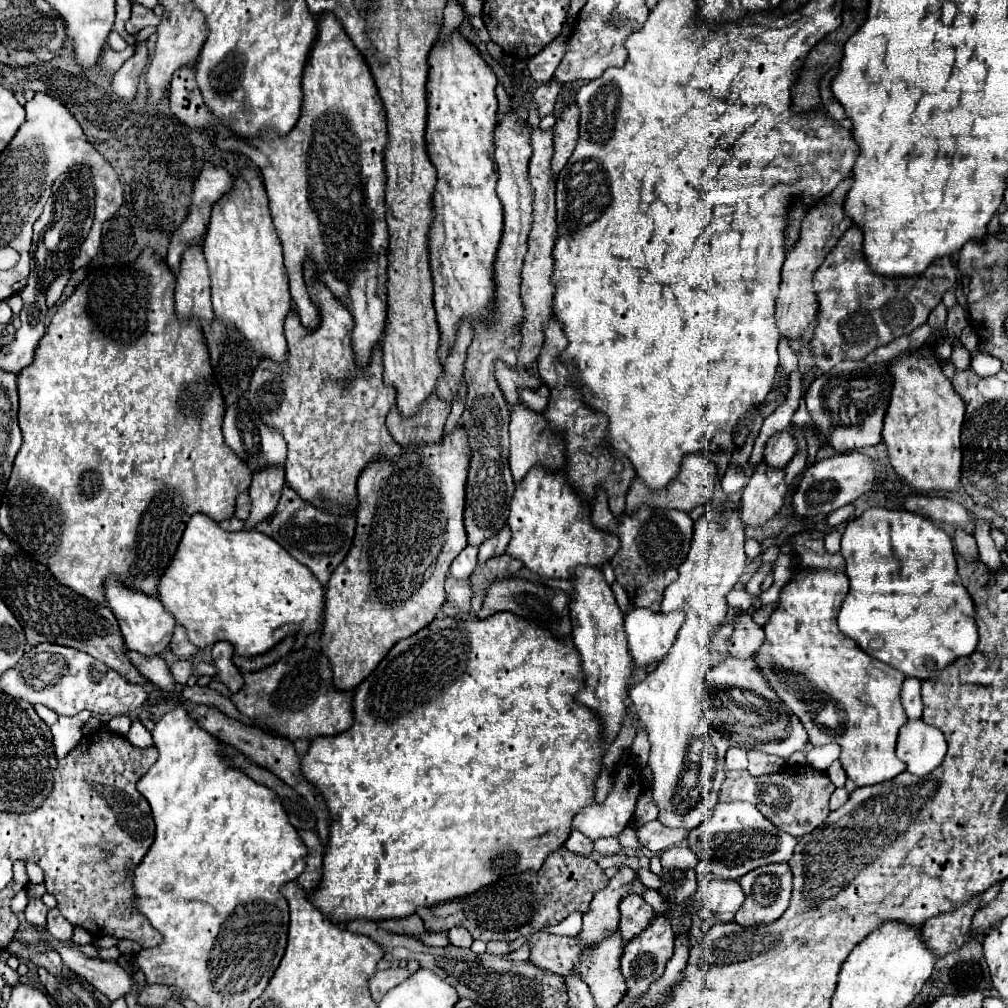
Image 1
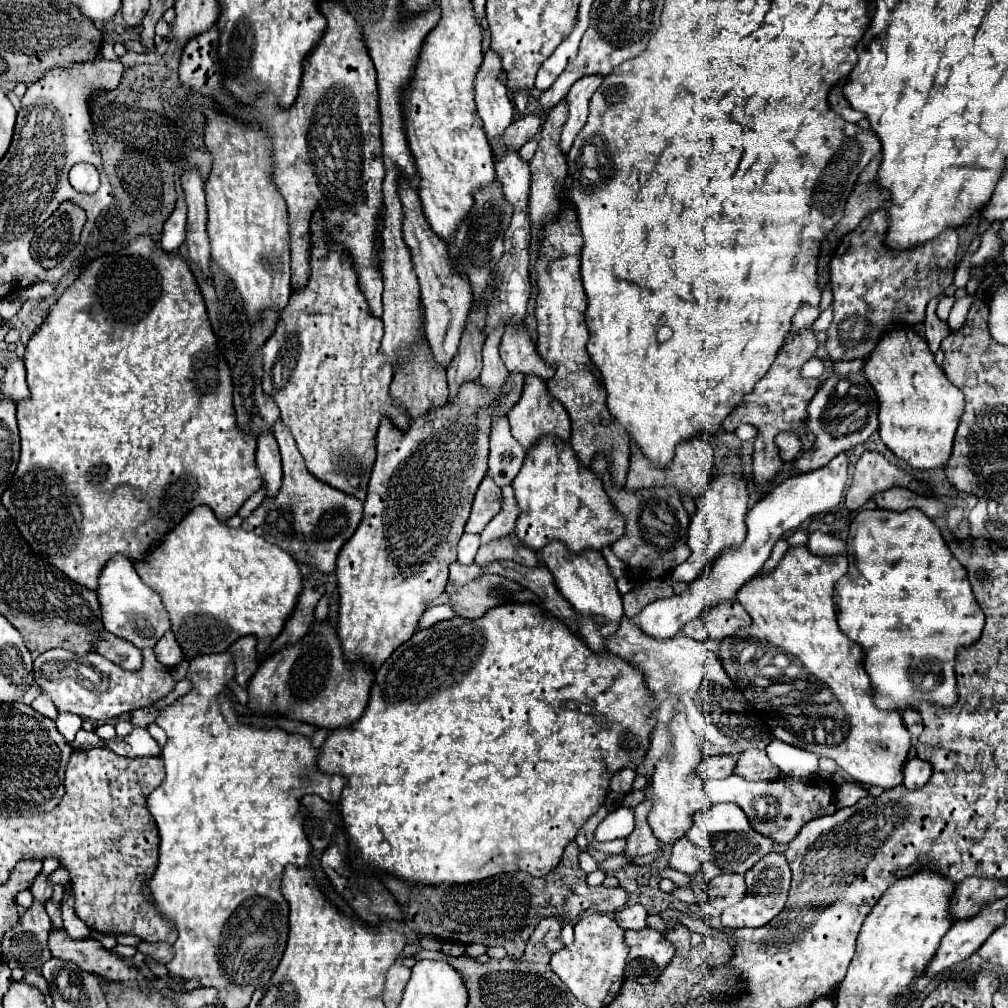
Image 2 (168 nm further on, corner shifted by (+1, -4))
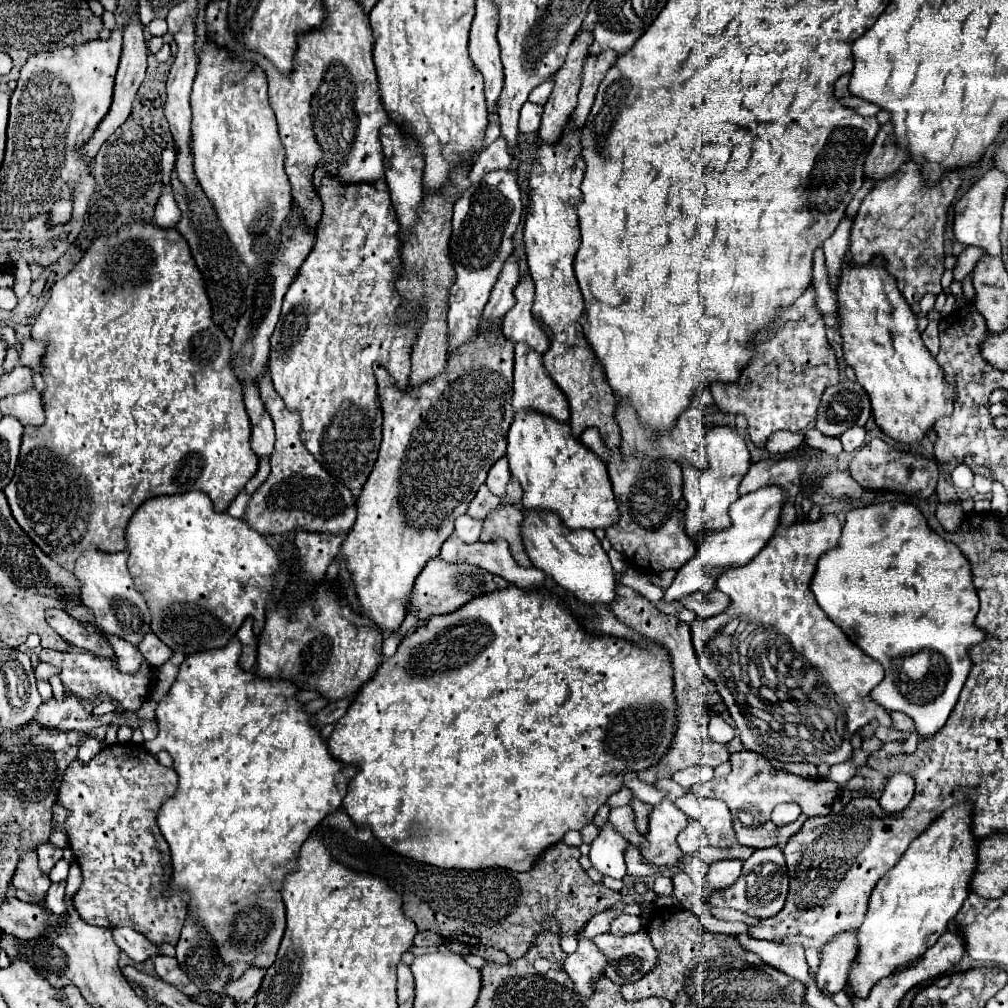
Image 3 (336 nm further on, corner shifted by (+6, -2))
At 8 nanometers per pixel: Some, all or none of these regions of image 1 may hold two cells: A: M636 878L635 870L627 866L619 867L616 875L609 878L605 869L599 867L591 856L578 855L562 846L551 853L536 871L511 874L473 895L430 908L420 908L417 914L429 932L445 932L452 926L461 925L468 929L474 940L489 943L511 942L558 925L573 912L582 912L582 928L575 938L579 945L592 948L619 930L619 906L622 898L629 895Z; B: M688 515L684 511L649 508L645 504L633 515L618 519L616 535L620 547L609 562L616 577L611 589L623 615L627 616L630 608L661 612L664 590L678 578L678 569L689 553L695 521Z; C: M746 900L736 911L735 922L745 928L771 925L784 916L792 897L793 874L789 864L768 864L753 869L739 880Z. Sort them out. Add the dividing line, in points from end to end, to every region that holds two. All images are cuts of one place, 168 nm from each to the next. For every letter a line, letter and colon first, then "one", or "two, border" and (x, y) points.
A: two, border (609, 878), (608, 883), (591, 898), (587, 909), (583, 913)
B: two, border (615, 582), (624, 590), (630, 607)
C: one

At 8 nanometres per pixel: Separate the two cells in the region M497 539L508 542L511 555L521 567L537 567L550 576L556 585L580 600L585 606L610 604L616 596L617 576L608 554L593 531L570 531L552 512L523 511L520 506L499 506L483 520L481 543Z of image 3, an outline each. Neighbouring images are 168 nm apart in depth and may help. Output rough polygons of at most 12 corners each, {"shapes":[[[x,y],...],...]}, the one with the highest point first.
{"shapes":[[[499,506],[483,520],[479,541],[508,542],[516,563],[531,567],[520,506]],[[523,511],[533,567],[585,606],[614,601],[618,577],[593,531]]]}

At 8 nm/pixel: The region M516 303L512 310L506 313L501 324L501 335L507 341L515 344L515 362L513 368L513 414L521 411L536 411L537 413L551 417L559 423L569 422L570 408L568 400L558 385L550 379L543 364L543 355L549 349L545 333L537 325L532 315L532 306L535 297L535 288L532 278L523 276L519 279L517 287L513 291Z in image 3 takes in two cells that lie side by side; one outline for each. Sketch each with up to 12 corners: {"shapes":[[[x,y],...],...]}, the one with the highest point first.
{"shapes":[[[532,278],[519,279],[516,303],[502,320],[501,335],[543,356],[545,333],[532,315]],[[515,344],[514,415],[536,411],[569,422],[569,403],[543,356]]]}

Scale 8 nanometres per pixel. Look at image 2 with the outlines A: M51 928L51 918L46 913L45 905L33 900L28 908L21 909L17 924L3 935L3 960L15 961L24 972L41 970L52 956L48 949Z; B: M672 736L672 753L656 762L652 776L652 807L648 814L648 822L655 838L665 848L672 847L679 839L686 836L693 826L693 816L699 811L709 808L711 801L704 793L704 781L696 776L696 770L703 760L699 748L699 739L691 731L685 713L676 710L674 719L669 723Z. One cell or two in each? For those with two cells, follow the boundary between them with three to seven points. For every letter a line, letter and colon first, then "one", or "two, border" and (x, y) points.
A: one
B: one

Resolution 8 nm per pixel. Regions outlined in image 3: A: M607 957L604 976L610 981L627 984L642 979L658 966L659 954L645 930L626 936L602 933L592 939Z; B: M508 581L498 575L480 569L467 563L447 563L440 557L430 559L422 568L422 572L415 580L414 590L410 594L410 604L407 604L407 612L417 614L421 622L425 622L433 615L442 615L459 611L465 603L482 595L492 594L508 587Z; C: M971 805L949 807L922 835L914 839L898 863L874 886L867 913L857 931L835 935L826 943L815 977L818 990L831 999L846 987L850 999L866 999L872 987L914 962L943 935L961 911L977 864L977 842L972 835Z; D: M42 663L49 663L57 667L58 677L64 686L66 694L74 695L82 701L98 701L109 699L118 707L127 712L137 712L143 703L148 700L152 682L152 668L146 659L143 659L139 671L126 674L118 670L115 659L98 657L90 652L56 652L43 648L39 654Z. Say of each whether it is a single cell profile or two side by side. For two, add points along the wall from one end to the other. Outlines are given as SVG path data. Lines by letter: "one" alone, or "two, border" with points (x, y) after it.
A: one
B: one
C: two, border (856, 931), (856, 951), (846, 976), (846, 986)
D: one

